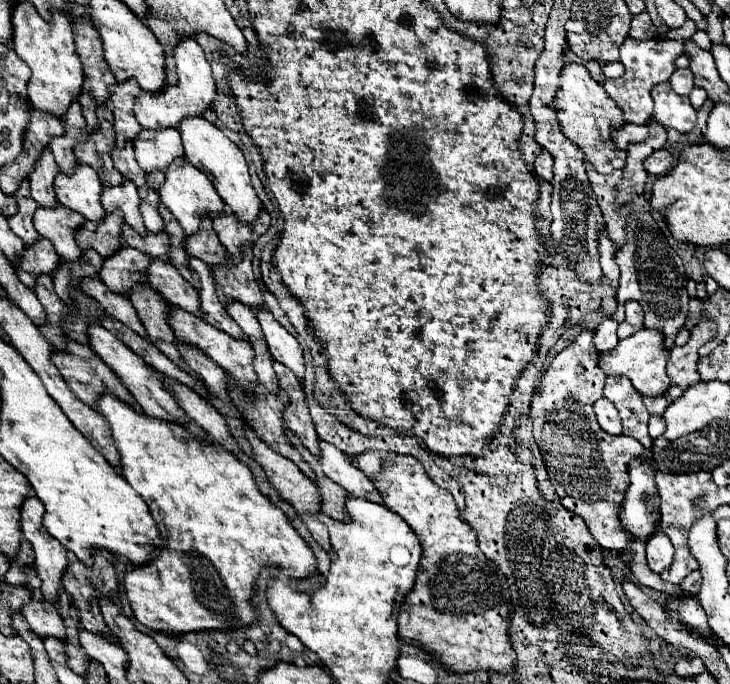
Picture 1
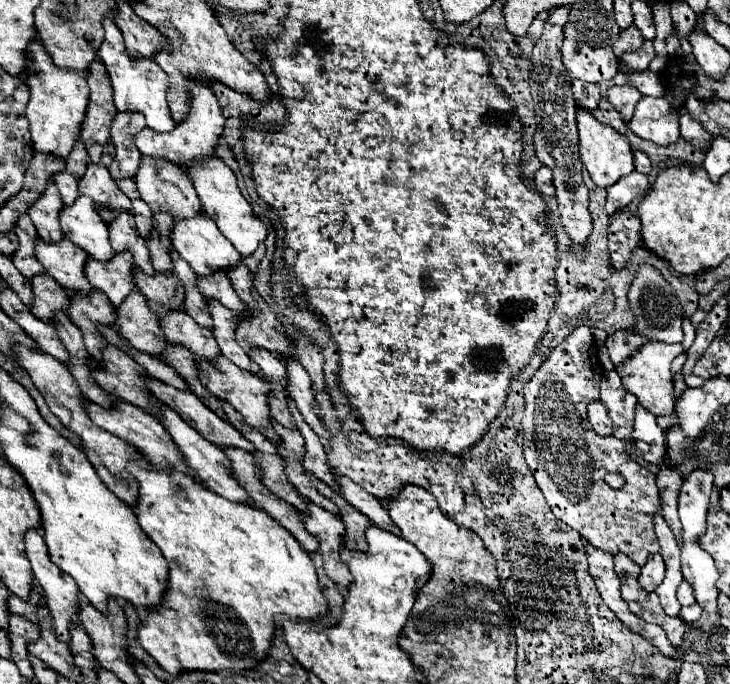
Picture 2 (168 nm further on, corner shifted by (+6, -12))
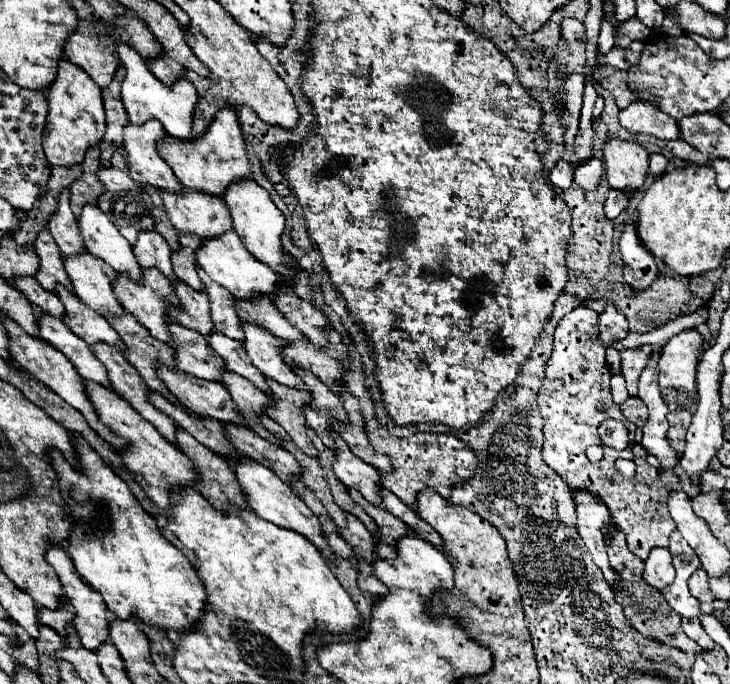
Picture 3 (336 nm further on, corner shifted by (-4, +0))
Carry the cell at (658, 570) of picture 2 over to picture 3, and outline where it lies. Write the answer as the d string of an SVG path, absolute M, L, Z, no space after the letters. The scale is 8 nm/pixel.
M654 548L644 564L644 580L652 588L662 590L674 582L674 566L668 548Z

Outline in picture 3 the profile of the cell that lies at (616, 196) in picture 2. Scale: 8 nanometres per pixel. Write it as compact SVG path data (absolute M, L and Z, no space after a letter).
M612 190L606 198L606 204L604 204L604 212L606 212L606 218L614 220L626 206L628 206L628 196L624 192L618 192L618 190Z

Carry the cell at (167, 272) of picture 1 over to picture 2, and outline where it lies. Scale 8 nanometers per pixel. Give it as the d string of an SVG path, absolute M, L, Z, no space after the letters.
M172 312L172 316L162 316L160 328L164 328L164 336L168 336L168 342L182 344L200 358L214 360L216 356L220 356L220 348L212 332L196 324L186 312Z

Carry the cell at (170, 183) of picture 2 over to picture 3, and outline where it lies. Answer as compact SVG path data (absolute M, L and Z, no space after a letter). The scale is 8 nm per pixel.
M194 190L186 194L160 192L170 222L180 234L196 234L202 240L222 236L232 230L232 216L220 196L210 196Z

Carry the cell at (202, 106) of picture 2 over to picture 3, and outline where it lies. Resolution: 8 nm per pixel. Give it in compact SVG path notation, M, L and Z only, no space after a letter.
M230 108L218 112L218 116L212 120L204 136L196 138L194 142L182 142L168 136L168 140L162 140L158 144L158 152L174 170L180 184L188 190L204 192L210 196L222 196L232 182L250 178L250 160L246 142L238 124L238 116Z

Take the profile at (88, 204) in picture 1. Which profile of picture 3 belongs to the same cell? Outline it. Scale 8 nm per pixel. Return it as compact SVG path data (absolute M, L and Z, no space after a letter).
M84 206L78 222L90 254L102 258L116 272L130 276L130 280L136 280L136 284L142 282L142 268L134 258L132 246L98 206Z

